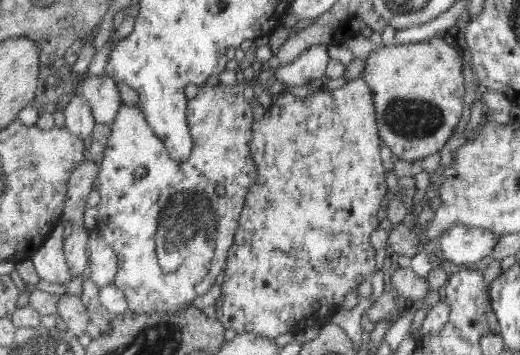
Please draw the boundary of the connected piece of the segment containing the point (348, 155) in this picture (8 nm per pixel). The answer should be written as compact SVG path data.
M362 77L349 81L345 86L334 91L317 90L310 95L298 99L292 93L280 92L266 108L267 112L260 121L252 125L252 141L249 152L255 165L255 182L244 199L244 207L238 218L238 229L235 235L234 245L230 248L225 259L223 283L221 284L221 296L216 300L216 319L222 324L223 329L233 329L237 333L252 333L259 337L278 338L290 333L298 334L307 326L321 328L328 323L330 316L341 307L344 296L355 289L359 283L370 278L376 269L376 248L370 242L370 235L378 228L378 211L382 200L387 195L386 167L380 156L381 139L379 138L376 124L376 109L372 91L368 83Z

